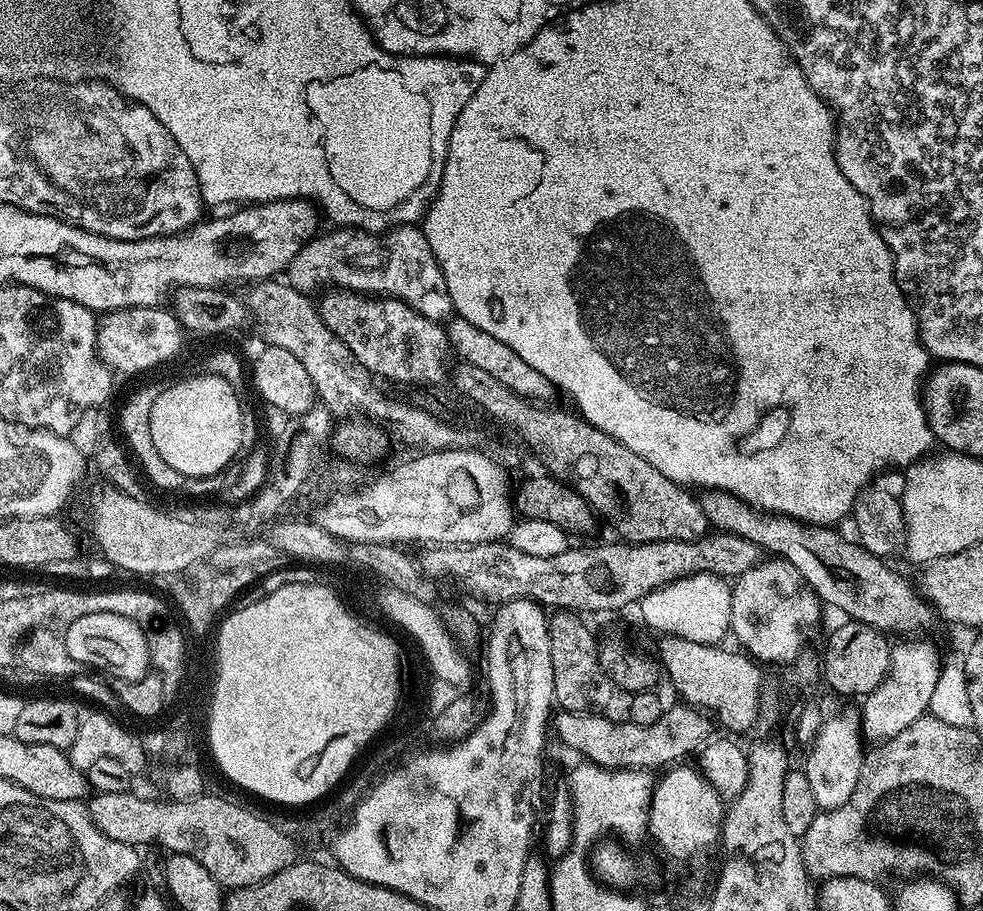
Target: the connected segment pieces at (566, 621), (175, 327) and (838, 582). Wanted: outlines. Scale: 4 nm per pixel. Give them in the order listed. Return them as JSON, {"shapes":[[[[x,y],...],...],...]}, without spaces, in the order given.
{"shapes":[[[[571,610],[557,611],[549,619],[552,695],[563,711],[600,714],[611,702],[614,689],[600,665],[598,639],[580,620],[583,619]]],[[[167,307],[123,308],[117,312],[106,312],[99,317],[96,325],[96,351],[113,373],[125,372],[136,376],[148,372],[167,360],[172,360],[180,352],[186,333],[176,321],[175,315]]],[[[708,490],[699,497],[701,509],[706,514],[709,525],[713,529],[722,532],[732,532],[735,536],[750,538],[760,548],[772,553],[775,557],[785,560],[790,566],[794,566],[802,574],[804,581],[811,586],[814,594],[820,599],[821,605],[837,608],[840,612],[845,612],[849,621],[857,624],[868,624],[871,628],[885,634],[897,632],[900,638],[908,638],[913,634],[920,634],[923,628],[928,628],[932,624],[934,609],[923,595],[918,591],[917,585],[912,584],[904,576],[899,576],[892,568],[887,568],[885,561],[879,556],[875,556],[857,542],[855,539],[847,540],[842,533],[836,532],[835,527],[823,524],[804,524],[800,520],[795,520],[789,516],[778,516],[761,512],[755,508],[749,508],[743,500],[737,496],[731,496],[729,492],[717,492]]]]}

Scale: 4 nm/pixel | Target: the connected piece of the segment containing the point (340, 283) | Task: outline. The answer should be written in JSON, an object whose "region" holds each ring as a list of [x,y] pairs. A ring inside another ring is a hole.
{"region":[[[401,224],[383,234],[343,226],[332,231],[336,232],[313,236],[289,262],[286,280],[293,288],[312,294],[315,288],[324,290],[331,286],[336,290],[401,300],[418,314],[437,322],[447,321],[453,315],[446,278],[430,250],[430,242],[426,242],[419,227]]]}

